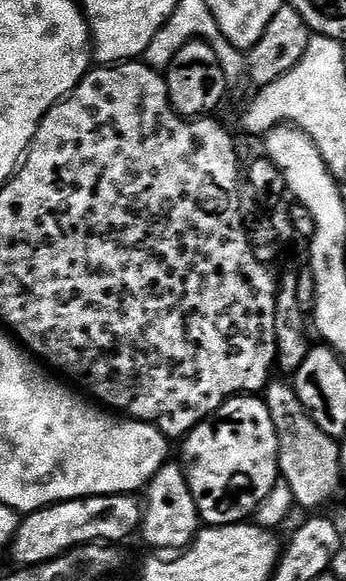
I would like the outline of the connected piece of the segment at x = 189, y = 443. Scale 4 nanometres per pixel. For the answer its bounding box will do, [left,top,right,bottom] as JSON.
[182,395,281,527]

